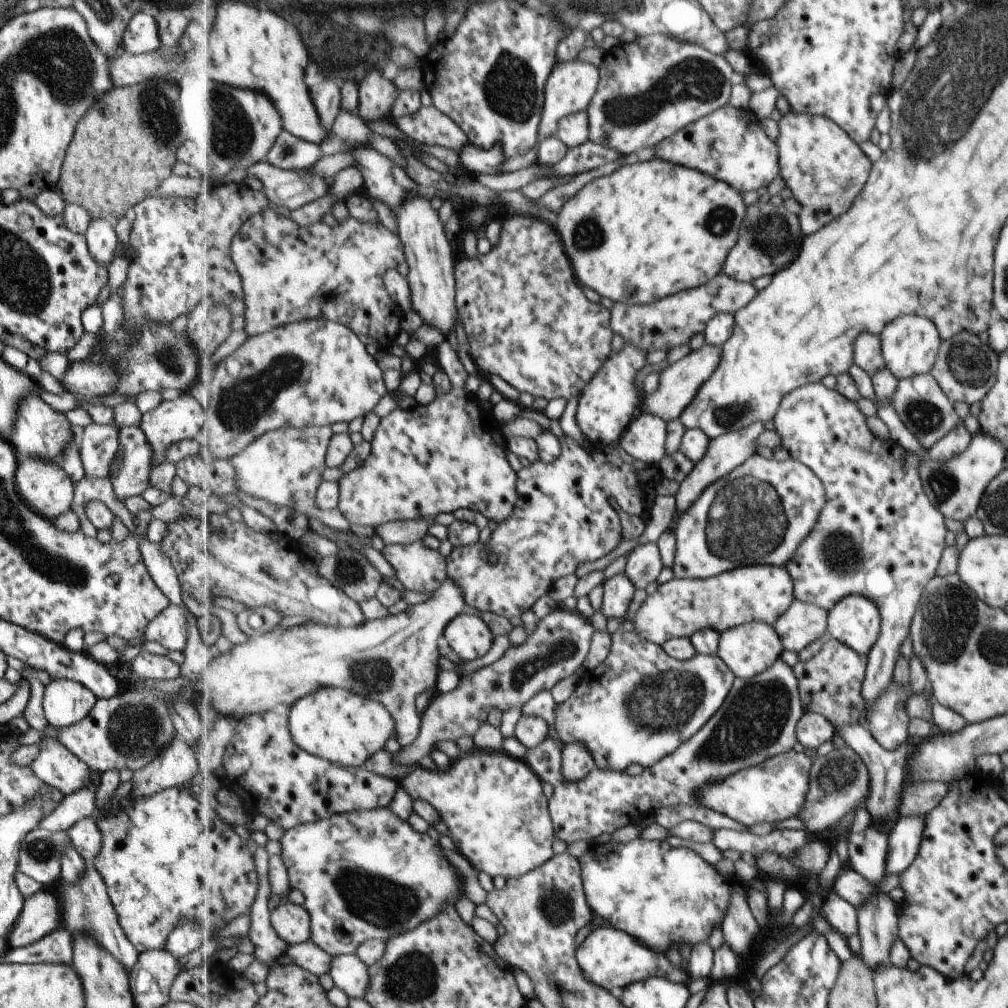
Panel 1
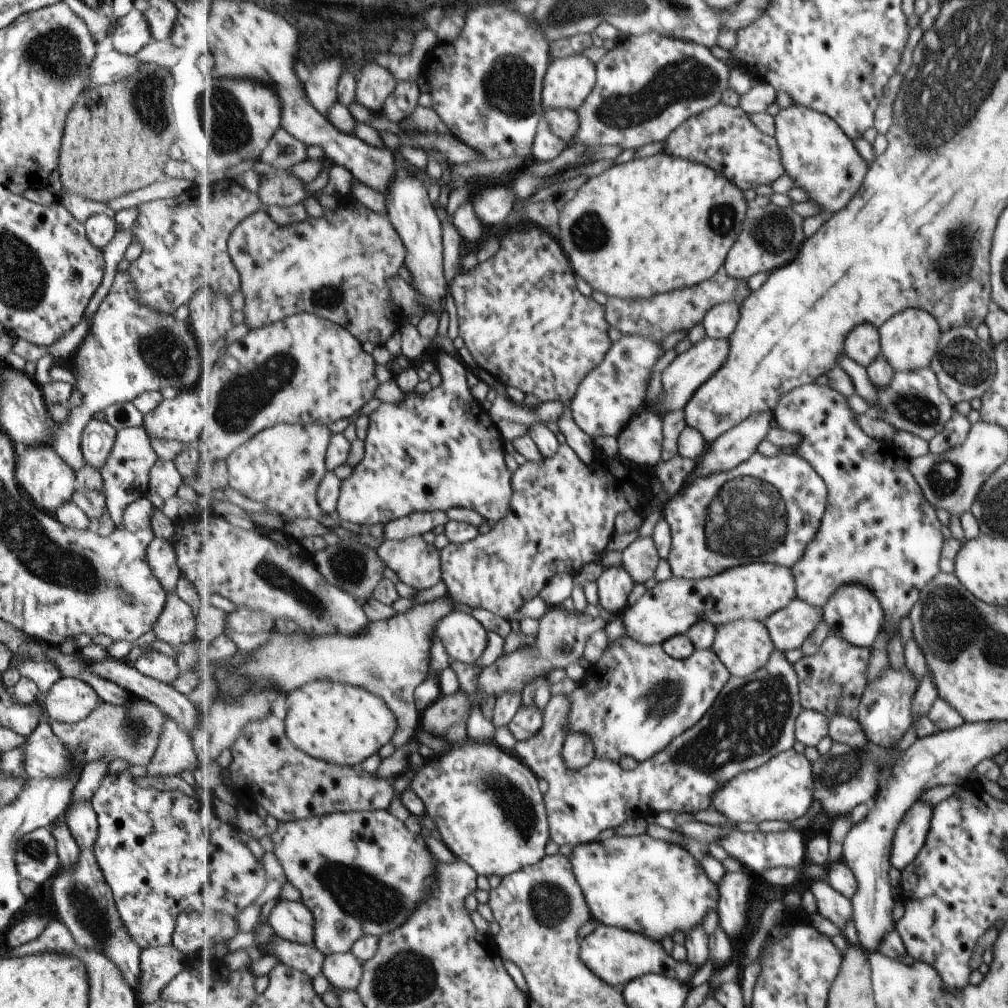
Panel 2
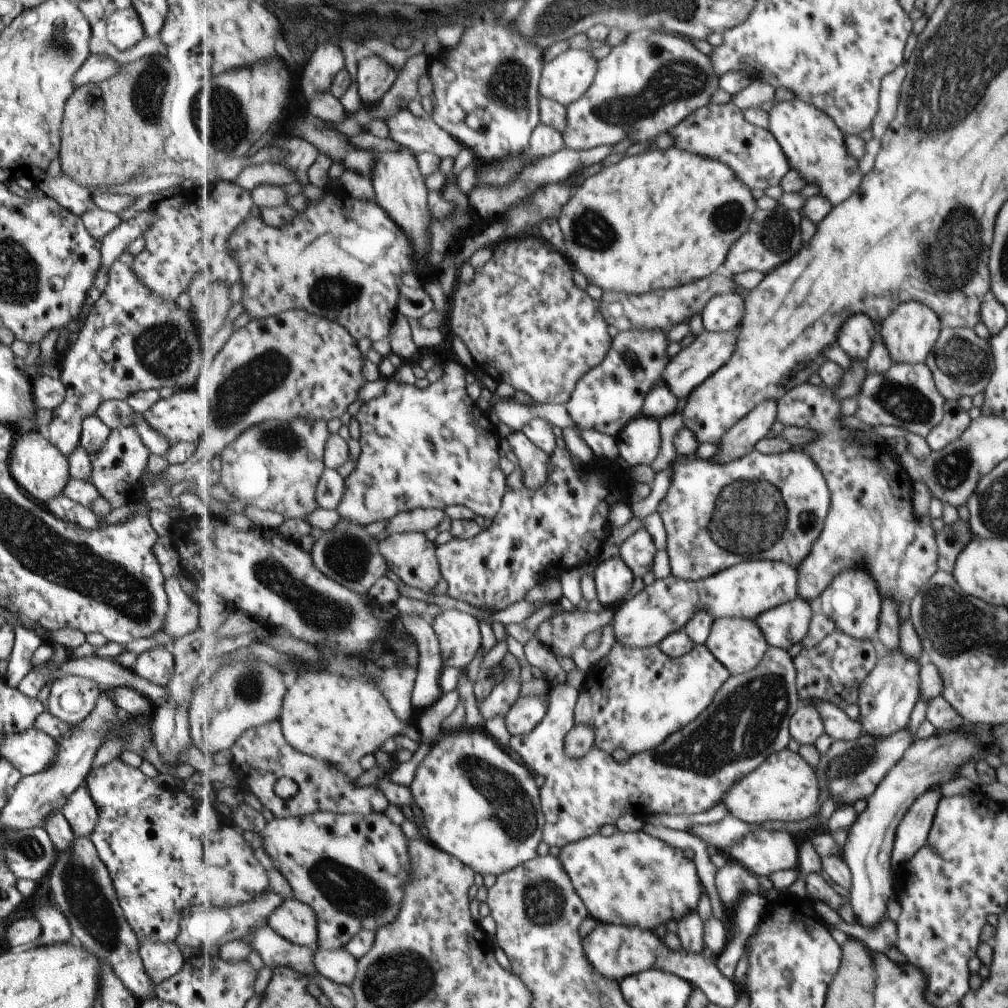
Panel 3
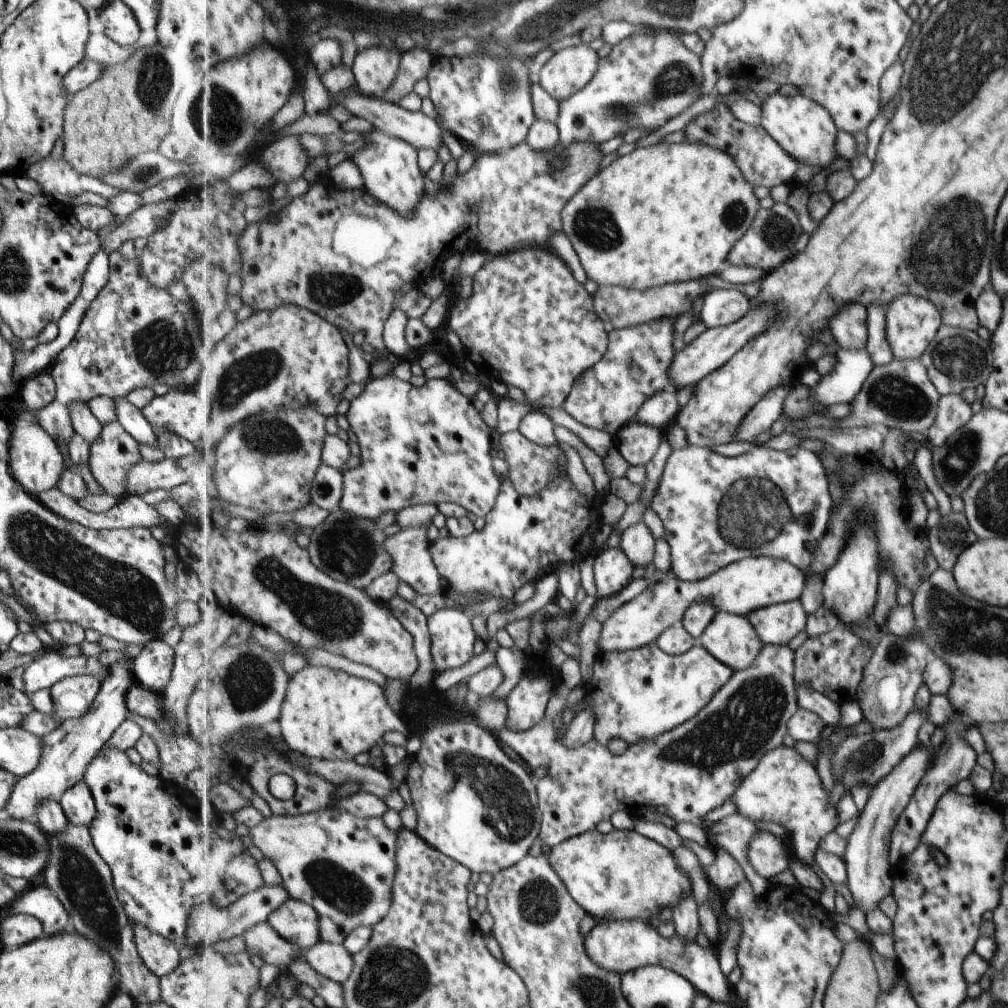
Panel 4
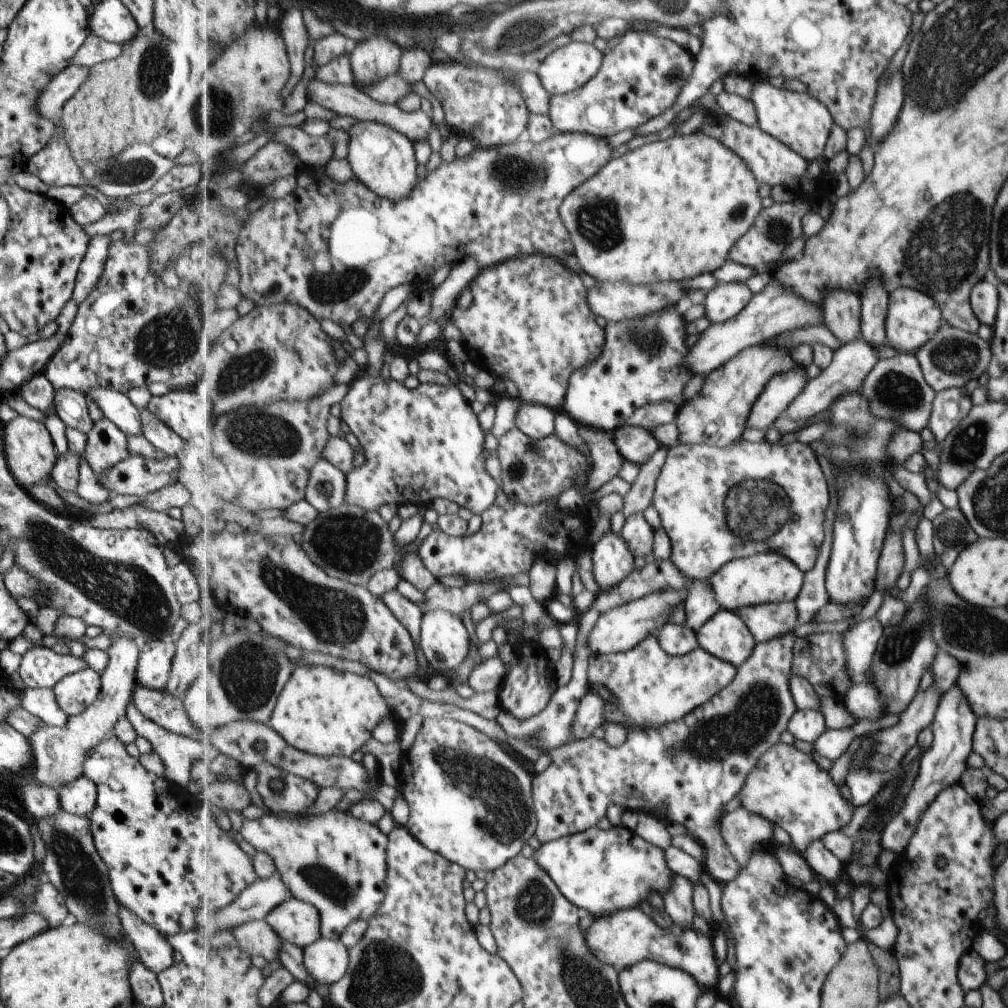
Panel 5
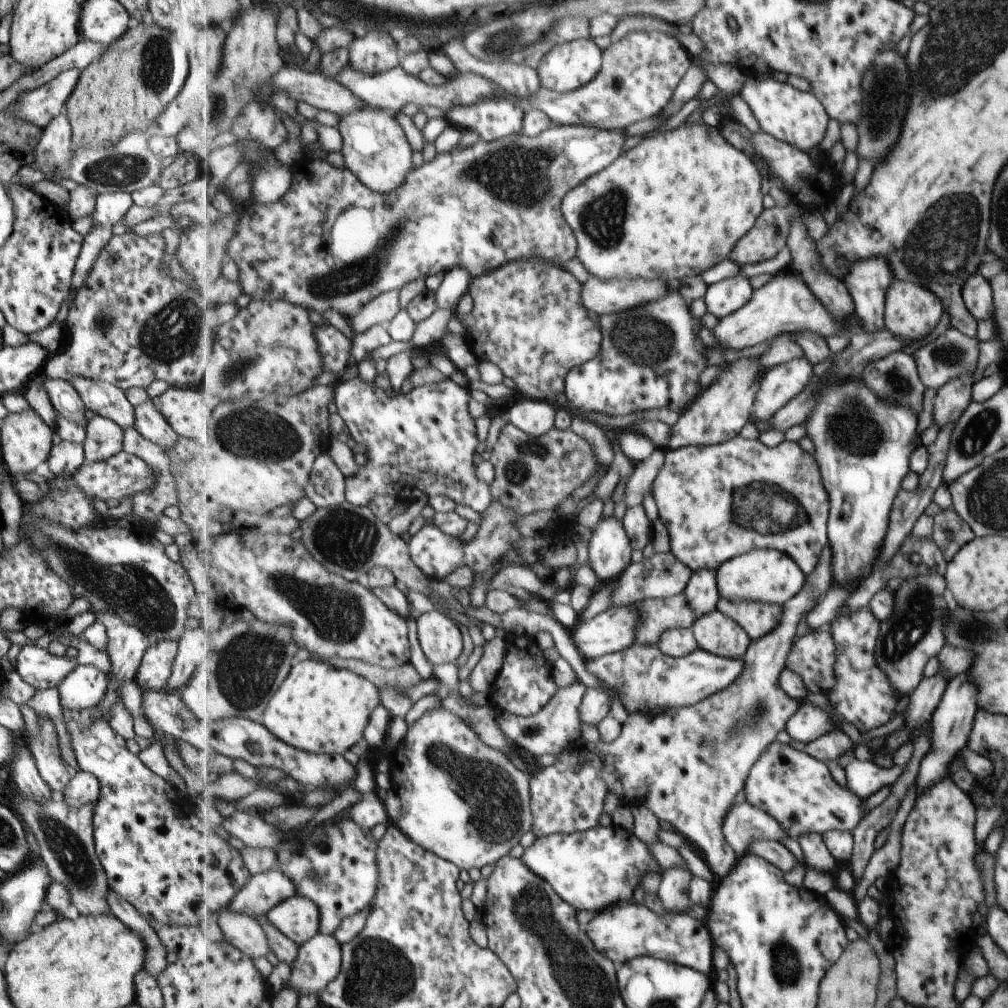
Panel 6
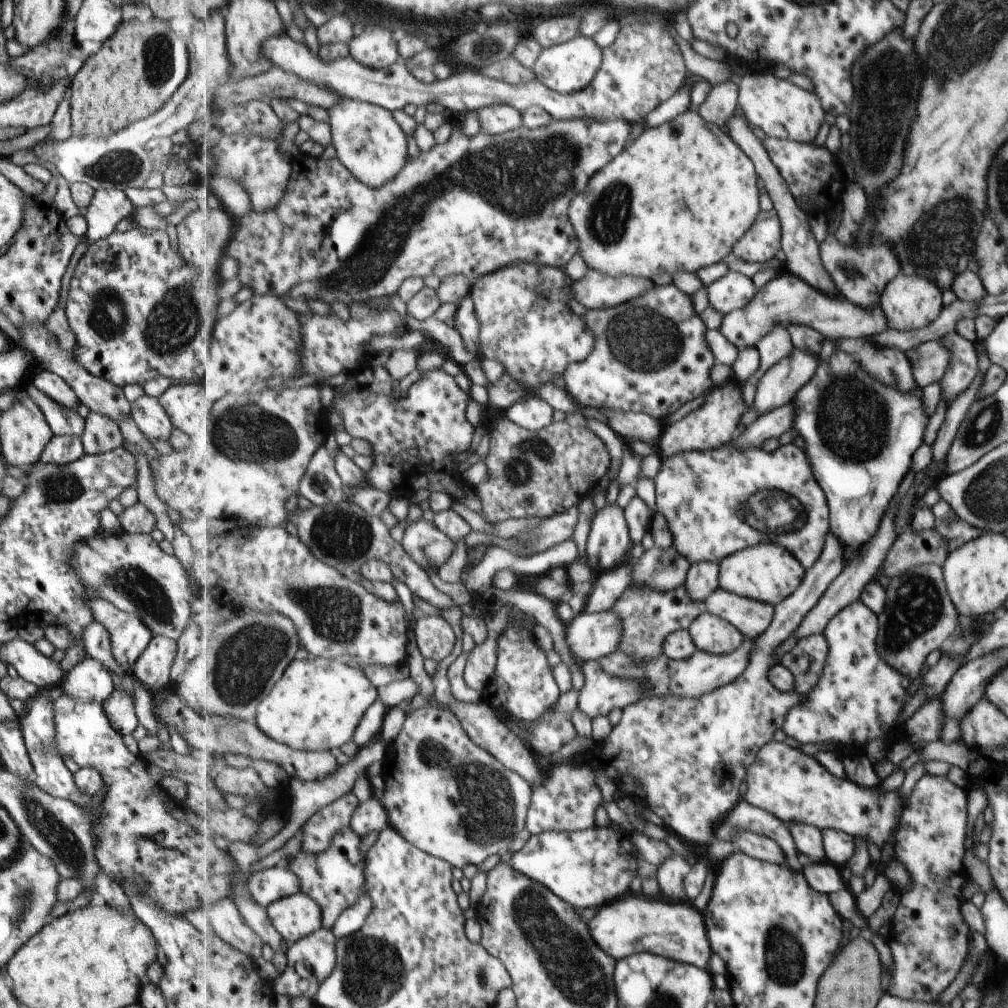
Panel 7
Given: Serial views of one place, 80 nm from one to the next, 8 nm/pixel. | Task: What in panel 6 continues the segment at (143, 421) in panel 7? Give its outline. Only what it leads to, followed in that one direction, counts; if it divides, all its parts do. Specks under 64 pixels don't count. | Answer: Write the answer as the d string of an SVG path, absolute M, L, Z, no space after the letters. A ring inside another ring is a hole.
M150 402L134 408L134 429L145 440L162 448L174 448L178 436Z

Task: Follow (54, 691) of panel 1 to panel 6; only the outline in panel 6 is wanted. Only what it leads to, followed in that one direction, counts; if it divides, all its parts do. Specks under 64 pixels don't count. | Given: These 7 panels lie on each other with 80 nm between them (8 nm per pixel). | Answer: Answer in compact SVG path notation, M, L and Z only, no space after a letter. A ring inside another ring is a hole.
M78 665L56 686L62 708L75 712L96 705L106 688L106 674L93 665Z

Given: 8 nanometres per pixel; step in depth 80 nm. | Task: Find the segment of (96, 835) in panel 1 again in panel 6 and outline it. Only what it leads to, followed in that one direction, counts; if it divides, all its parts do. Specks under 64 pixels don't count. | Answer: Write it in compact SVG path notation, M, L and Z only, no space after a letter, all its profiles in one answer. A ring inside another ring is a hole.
M77 770L71 774L71 778L62 790L63 801L72 807L95 804L98 799L99 785L97 779L85 771Z

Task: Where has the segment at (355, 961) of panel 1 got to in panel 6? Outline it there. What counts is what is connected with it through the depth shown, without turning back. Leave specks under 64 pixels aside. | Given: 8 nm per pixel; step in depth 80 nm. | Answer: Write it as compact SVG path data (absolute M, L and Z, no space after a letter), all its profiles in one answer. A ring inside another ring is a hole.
M321 932L308 940L307 943L300 945L298 959L291 968L291 976L286 986L297 987L303 995L319 995L341 972L343 962L342 945L335 935L324 935Z

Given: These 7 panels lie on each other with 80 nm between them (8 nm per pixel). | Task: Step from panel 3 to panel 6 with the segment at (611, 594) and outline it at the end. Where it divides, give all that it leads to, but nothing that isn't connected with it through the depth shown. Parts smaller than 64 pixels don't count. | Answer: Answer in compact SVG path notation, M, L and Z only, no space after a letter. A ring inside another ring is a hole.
M611 516L599 523L592 532L593 536L589 542L588 560L593 570L597 573L602 584L616 583L620 576L632 566L631 552L633 552L632 540L625 530L624 521L617 520Z

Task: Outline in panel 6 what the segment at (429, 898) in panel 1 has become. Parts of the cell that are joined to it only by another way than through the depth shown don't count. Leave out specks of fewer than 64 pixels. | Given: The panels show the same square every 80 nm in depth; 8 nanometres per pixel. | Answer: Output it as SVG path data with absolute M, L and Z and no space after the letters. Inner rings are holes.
M212 802L212 809L216 825L226 836L230 833L249 847L277 851L281 870L292 878L298 894L311 899L320 908L320 932L324 935L335 935L345 919L372 910L375 906L380 886L380 840L373 838L371 829L364 830L352 818L337 817L324 821L314 828L312 835L303 839L301 826L283 832L277 830L273 824L265 822L258 814L253 816L247 811L232 811L222 807L218 802Z

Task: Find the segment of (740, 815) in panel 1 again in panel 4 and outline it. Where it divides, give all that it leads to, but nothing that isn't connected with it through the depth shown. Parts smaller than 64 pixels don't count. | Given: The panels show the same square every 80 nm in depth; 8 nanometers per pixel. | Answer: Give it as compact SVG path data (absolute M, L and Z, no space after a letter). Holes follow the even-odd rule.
M782 746L768 752L761 764L752 772L732 796L737 812L755 822L774 822L782 825L792 836L794 856L809 865L819 874L825 884L818 903L828 912L834 912L834 891L832 882L820 870L816 854L821 839L839 825L835 821L835 807L828 805L829 792L821 784L815 764L805 760L793 747Z

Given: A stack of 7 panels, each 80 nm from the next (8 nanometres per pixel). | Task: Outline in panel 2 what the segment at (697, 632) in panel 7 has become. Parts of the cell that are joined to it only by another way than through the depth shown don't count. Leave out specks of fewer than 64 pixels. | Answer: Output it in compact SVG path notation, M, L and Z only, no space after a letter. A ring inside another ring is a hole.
M741 619L717 627L716 642L712 649L720 656L731 674L738 677L755 675L772 658L777 650L776 642L769 632L768 626L758 620Z

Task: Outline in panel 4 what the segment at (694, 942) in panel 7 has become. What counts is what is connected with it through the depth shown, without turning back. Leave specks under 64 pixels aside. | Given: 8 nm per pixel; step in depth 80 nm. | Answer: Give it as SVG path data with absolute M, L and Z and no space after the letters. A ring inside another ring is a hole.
M643 919L623 922L598 920L585 936L585 944L593 962L609 972L627 975L628 972L641 967L661 965L687 977L687 980L696 985L698 992L707 996L709 1000L726 1005L731 1002L733 986L730 985L727 976L721 972L715 946L701 948L696 942L685 941L677 934L671 939L663 938L657 929Z

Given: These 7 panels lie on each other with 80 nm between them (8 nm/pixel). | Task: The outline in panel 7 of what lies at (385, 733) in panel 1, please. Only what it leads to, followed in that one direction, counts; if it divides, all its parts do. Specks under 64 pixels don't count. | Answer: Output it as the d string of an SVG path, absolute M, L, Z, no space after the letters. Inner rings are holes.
M309 656L306 659L295 659L275 688L257 704L256 723L259 730L266 735L294 749L335 753L343 744L354 740L359 723L369 707L373 706L379 698L378 688L369 682L369 678L363 674L360 666L349 665L338 657L326 659Z

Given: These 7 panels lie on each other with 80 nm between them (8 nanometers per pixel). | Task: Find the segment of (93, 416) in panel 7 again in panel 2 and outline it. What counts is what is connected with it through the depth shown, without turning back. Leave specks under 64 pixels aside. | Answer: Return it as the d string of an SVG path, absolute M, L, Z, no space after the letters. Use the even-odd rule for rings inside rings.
M142 426L119 429L116 431L115 438L110 455L99 472L103 481L102 495L106 502L106 512L116 529L121 526L123 509L148 492L148 474L158 458Z

